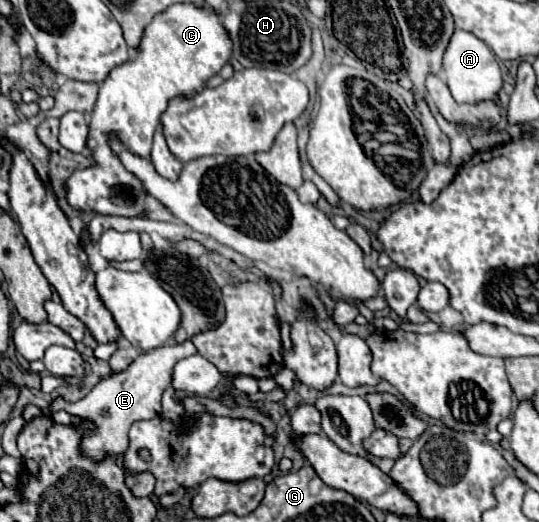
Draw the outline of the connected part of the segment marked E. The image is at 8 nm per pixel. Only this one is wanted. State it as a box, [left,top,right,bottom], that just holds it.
[55,339,197,459]

